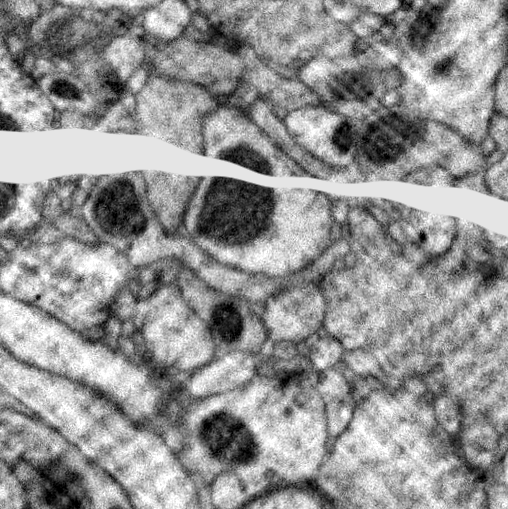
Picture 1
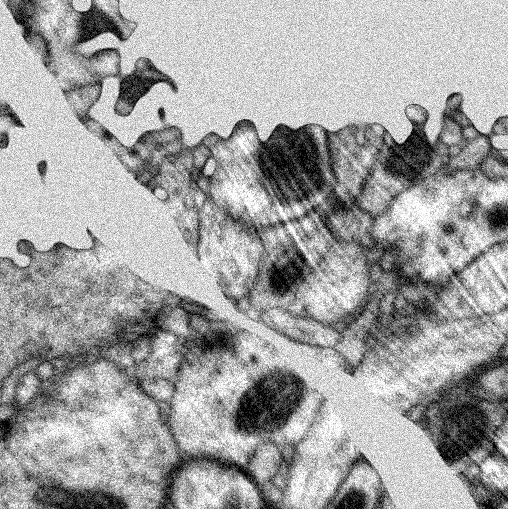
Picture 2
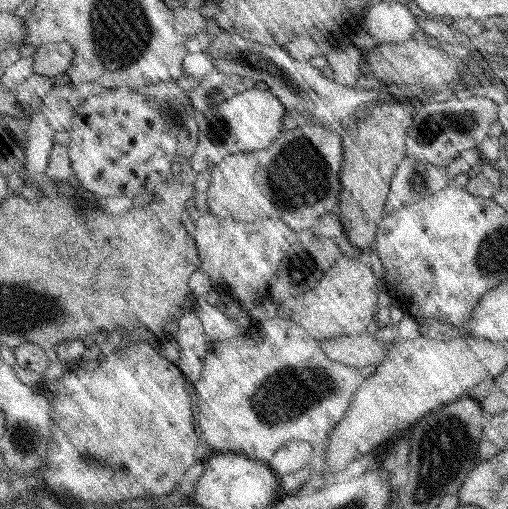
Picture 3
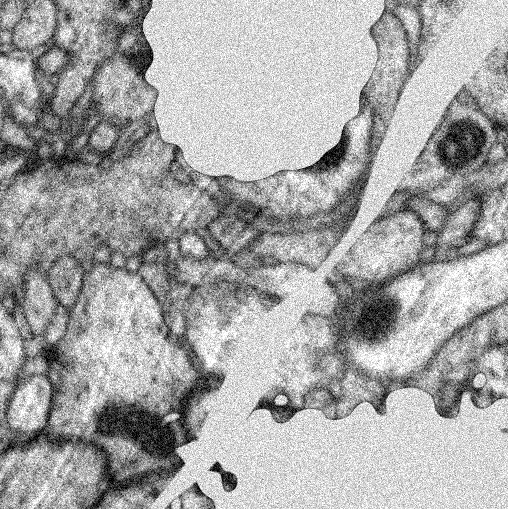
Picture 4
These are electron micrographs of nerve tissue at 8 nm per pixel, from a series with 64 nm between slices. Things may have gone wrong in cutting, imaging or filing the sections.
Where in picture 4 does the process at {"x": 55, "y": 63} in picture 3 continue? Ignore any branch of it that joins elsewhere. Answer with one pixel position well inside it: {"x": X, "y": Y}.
{"x": 37, "y": 24}

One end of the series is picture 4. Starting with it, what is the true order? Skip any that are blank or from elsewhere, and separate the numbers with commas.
4, 1, 2, 3

